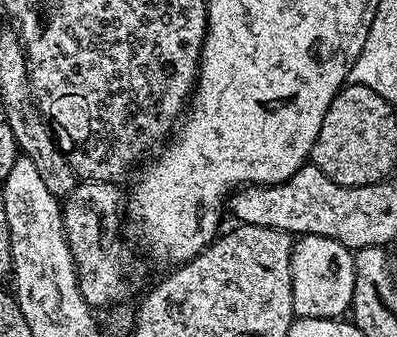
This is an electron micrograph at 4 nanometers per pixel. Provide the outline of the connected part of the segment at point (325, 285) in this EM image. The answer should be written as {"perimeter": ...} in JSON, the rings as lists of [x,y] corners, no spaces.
{"perimeter":[[[303,235],[291,247],[289,281],[293,289],[293,315],[302,319],[335,319],[352,308],[356,285],[354,252],[339,240]]]}

